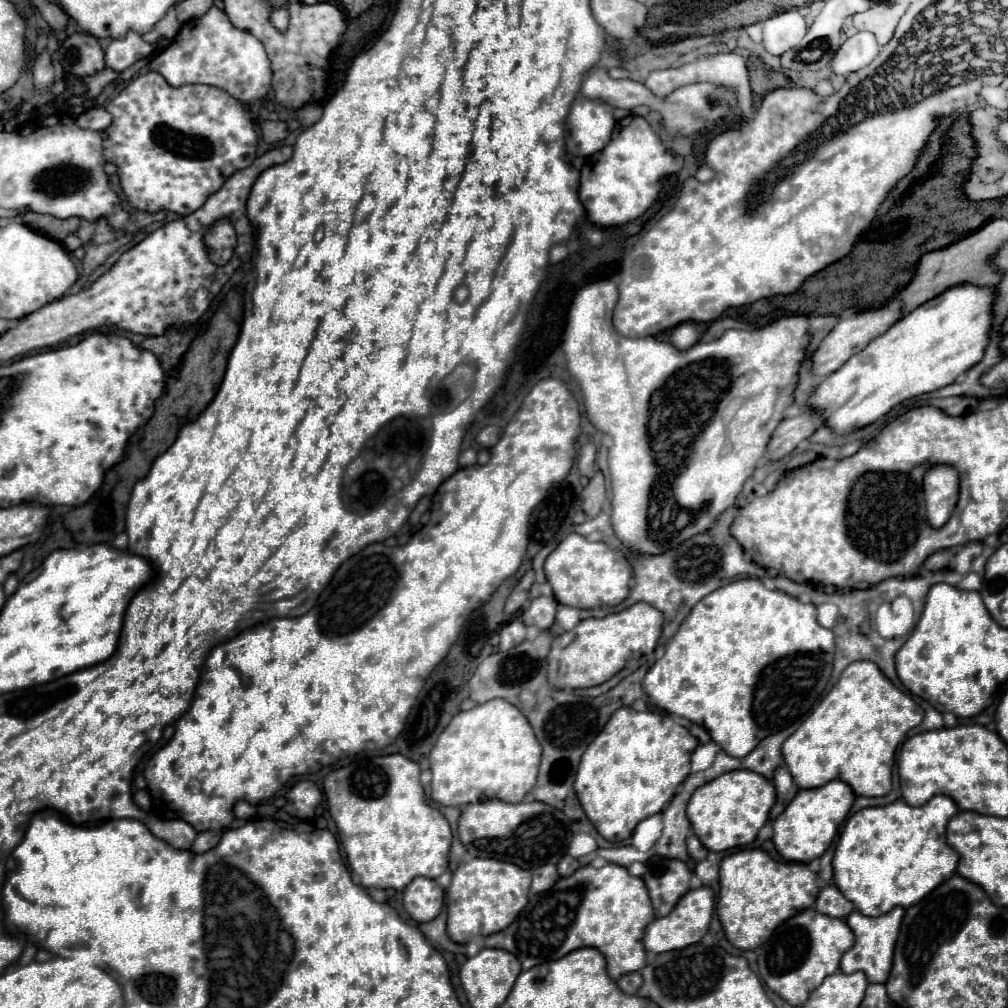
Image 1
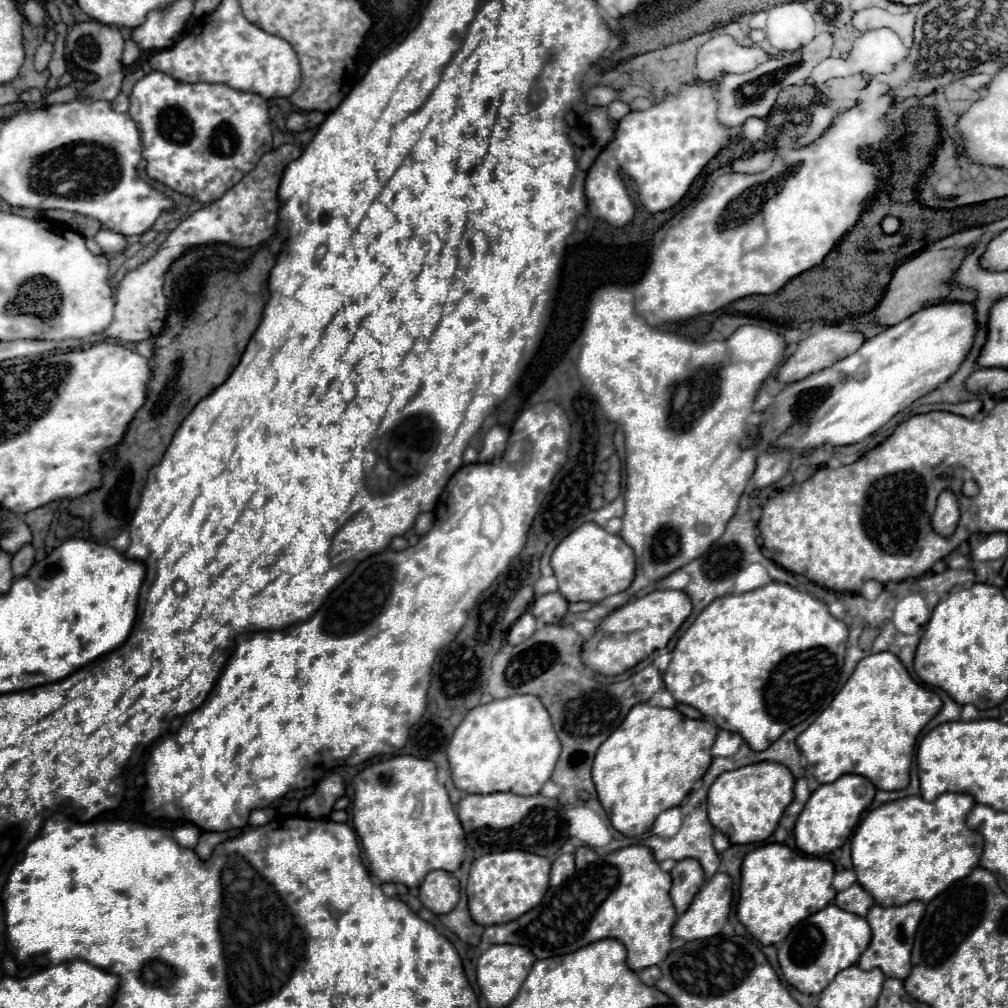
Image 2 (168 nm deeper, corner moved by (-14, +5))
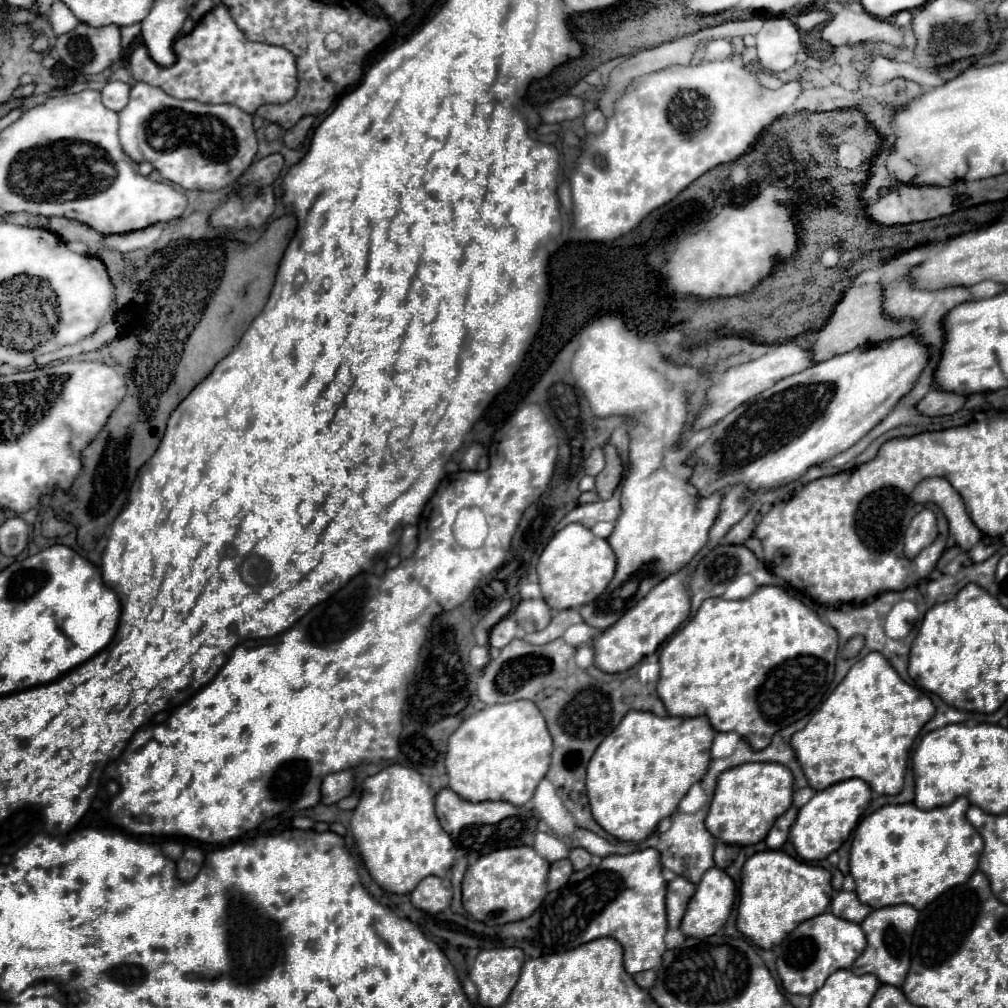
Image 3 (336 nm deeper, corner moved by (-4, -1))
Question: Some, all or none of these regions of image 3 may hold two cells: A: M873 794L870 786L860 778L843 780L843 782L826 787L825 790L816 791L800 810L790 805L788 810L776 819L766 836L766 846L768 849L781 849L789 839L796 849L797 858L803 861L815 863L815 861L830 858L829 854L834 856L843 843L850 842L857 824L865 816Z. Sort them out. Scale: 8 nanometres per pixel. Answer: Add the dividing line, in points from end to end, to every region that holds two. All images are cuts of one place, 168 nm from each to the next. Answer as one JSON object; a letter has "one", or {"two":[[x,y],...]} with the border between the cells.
{"A":{"two":[[799,810],[788,830],[789,838]]}}

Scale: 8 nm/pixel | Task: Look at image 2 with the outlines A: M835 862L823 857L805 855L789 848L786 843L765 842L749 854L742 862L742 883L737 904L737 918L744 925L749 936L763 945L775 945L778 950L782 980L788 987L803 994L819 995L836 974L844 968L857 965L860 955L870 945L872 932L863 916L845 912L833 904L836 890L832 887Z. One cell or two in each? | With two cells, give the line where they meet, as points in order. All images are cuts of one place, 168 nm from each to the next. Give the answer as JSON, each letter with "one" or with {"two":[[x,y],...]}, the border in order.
{"A":{"two":[[832,903],[802,919],[783,940],[775,945]]}}

